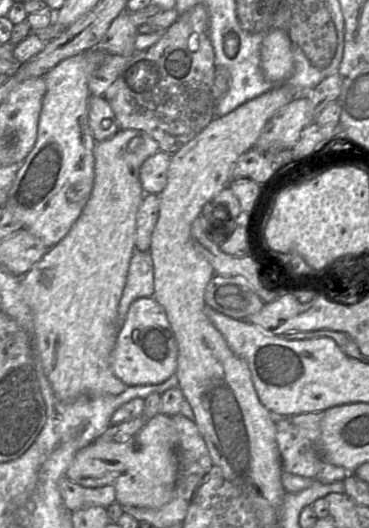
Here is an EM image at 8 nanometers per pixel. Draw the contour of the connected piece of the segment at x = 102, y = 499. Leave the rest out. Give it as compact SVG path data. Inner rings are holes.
M63 476L59 480L58 487L66 506L73 512L89 507L108 508L116 503L115 489L110 486L83 487Z

